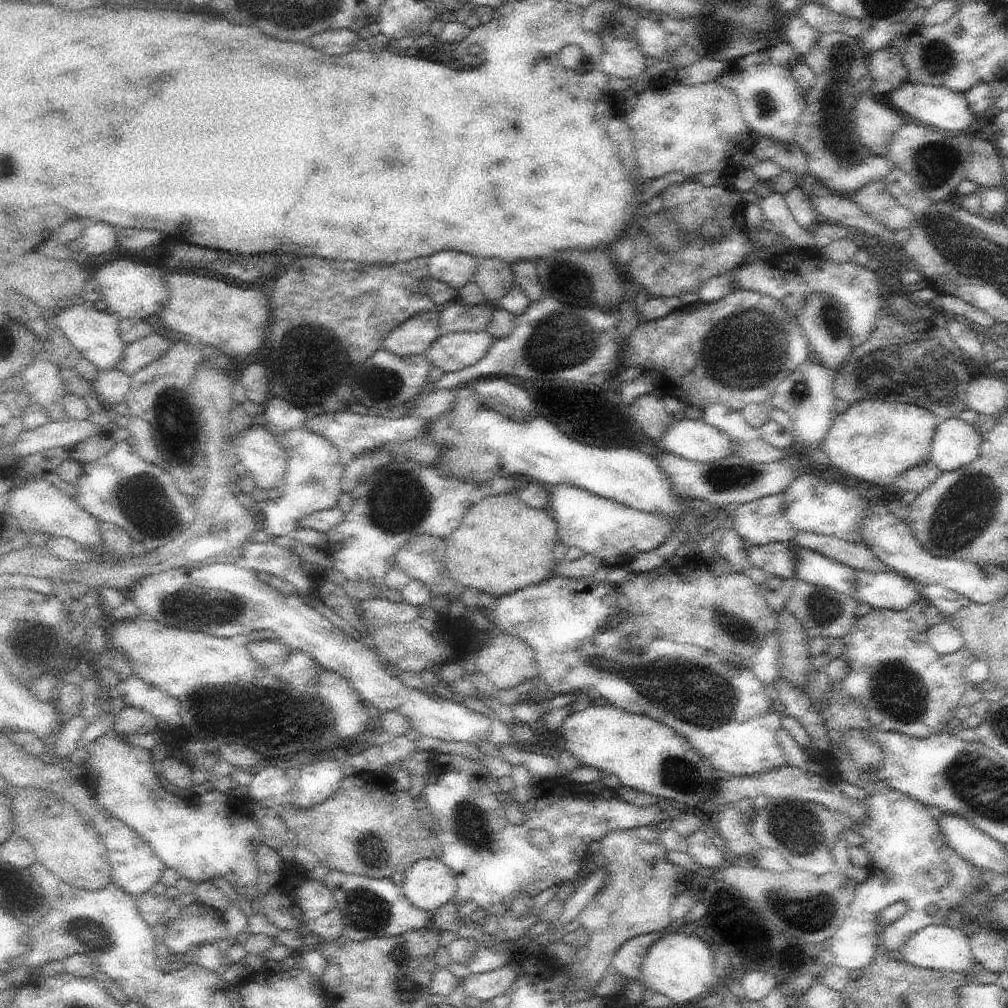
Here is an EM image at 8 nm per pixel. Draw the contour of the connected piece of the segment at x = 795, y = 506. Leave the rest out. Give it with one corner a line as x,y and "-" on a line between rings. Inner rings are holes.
820,470
800,473
785,490
784,506
790,524
798,531
837,536
853,543
863,542
863,526
871,504
860,489
821,477

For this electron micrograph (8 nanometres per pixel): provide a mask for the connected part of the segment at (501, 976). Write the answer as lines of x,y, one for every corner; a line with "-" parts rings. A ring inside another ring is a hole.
510,963
485,973
470,973
463,978
465,996
473,996
483,1003
507,992
517,977
517,965

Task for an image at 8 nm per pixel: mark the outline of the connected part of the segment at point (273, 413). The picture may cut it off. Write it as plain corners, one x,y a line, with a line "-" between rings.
271,396
264,411
267,425
270,426
272,434
283,433
290,429
297,429
303,426
308,418
307,410
299,407
290,399

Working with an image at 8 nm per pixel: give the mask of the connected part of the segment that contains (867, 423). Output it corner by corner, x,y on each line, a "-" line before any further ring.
866,399
851,404
845,412
836,416
821,448
830,459
832,467
860,480
886,486
893,484
909,468
931,458
938,425
934,413
924,407

